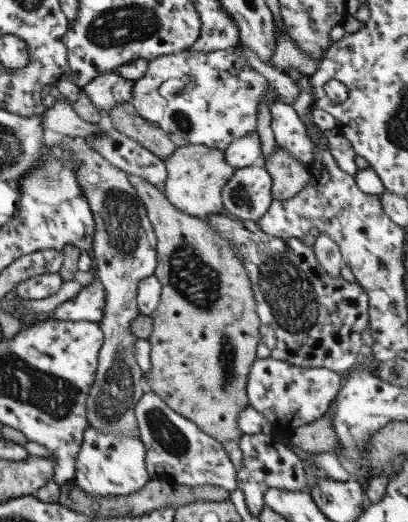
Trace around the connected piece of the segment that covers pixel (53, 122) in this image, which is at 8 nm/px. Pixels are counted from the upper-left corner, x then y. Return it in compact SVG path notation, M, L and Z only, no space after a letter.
M64 97L57 99L48 110L41 114L41 125L44 130L52 130L68 137L80 137L90 140L101 133L96 123L80 119Z

